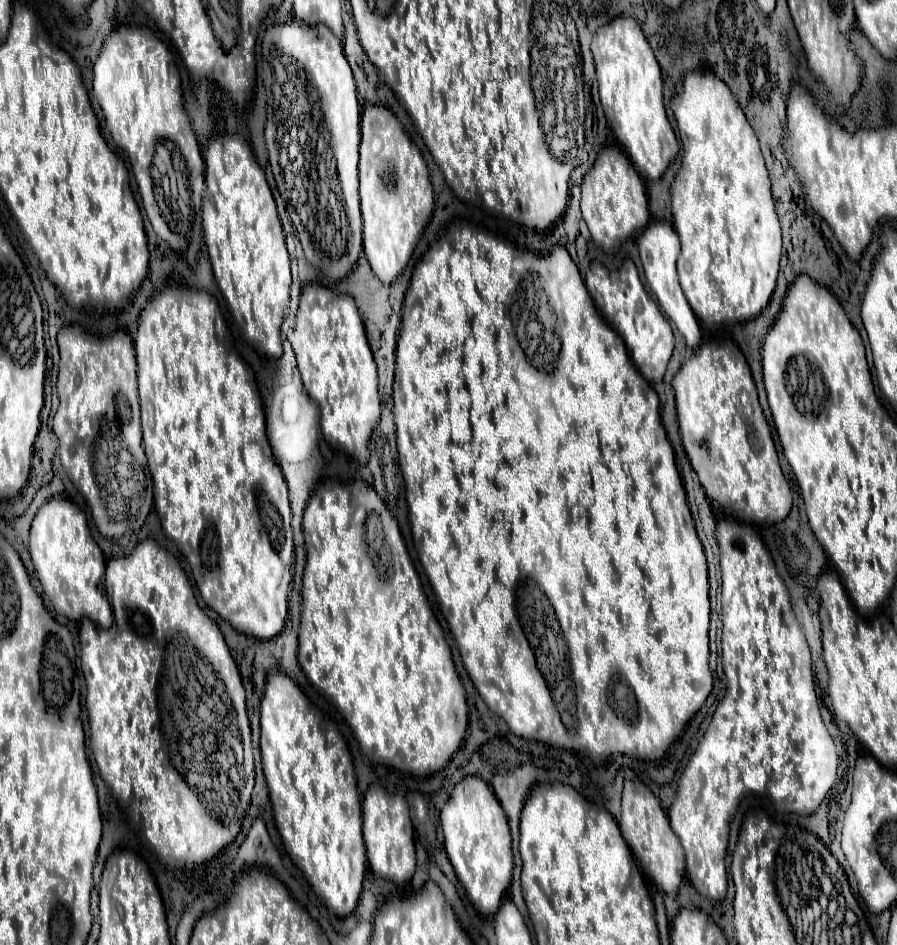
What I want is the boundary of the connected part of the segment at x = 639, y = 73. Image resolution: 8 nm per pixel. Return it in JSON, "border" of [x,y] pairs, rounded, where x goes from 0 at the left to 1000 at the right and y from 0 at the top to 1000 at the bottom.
{"border":[[[687,18],[678,26],[671,26],[660,43],[660,58],[671,115],[687,147],[716,185],[736,189],[745,172],[756,162],[756,149],[745,130],[738,107],[736,69],[713,26],[705,18]]]}

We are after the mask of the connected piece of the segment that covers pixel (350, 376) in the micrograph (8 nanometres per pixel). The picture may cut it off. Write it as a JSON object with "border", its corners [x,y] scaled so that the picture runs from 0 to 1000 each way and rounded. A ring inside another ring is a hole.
{"border":[[[343,302],[337,306],[334,323],[330,331],[330,344],[328,350],[321,354],[321,361],[330,374],[332,393],[337,397],[339,410],[343,418],[357,429],[357,450],[361,465],[372,471],[381,473],[386,479],[395,481],[401,492],[410,488],[410,467],[415,460],[415,454],[419,452],[424,443],[424,420],[421,420],[421,393],[419,384],[408,359],[408,348],[404,342],[404,335],[399,331],[399,325],[390,312],[379,311],[361,304],[361,302]]]}

